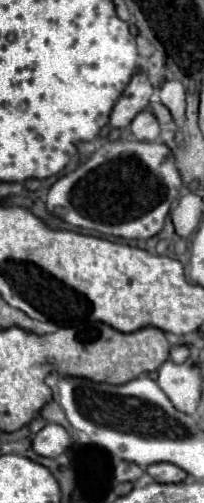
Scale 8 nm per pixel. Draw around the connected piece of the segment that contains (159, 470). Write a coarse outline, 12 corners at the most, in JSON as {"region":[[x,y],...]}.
{"region":[[167,462],[149,466],[155,482],[177,484],[187,474]]}

